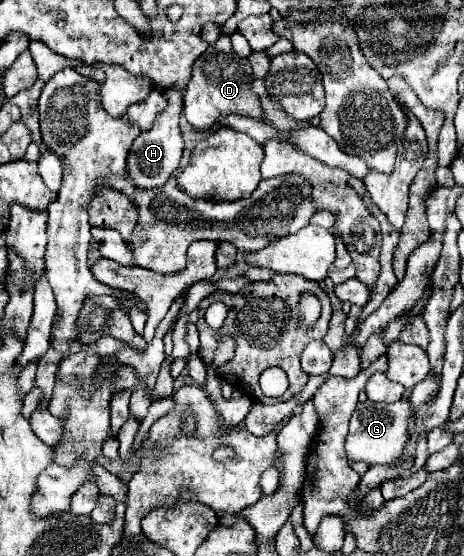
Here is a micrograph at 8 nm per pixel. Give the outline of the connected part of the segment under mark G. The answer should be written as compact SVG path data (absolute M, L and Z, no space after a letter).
M408 401L396 403L358 403L354 415L350 417L350 433L346 437L346 455L348 461L364 461L368 465L386 465L394 463L400 457L404 443L408 441L406 419L412 413Z

